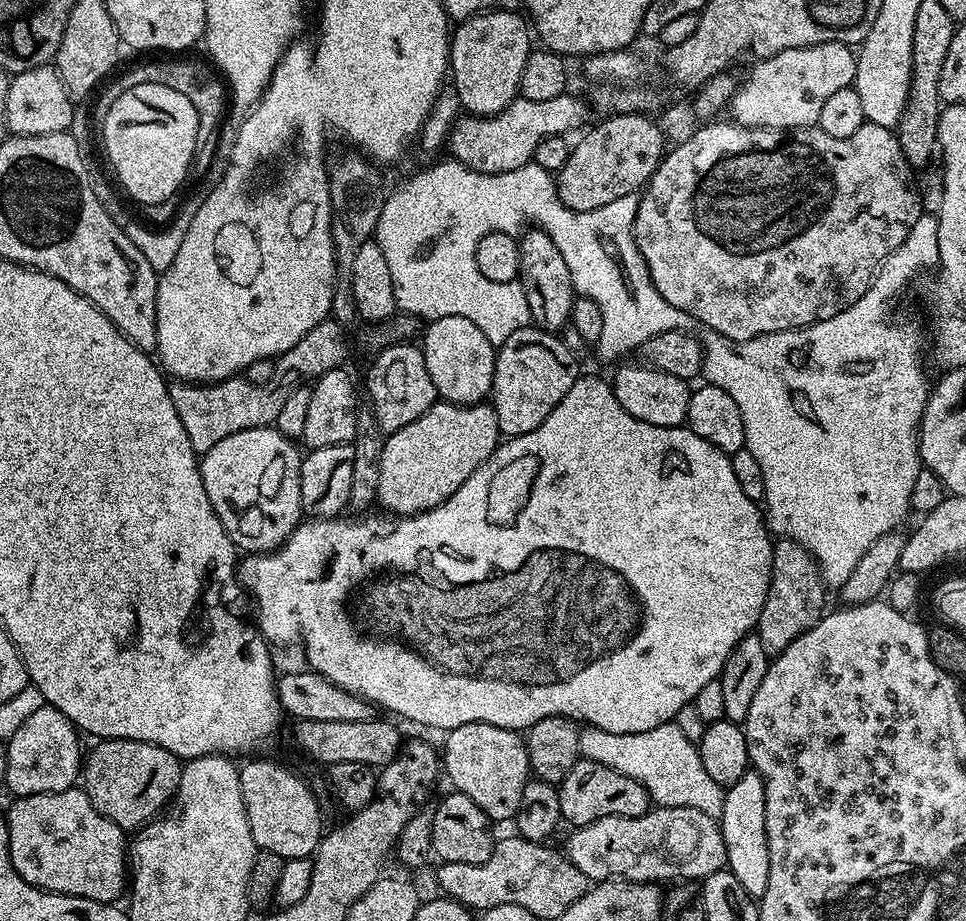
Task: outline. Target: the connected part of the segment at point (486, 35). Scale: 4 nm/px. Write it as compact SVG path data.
M519 11L479 12L455 25L450 36L450 83L458 90L460 107L465 113L472 116L496 116L506 106L510 106L512 100L517 99L522 82L522 66L526 66L526 58L534 48L534 44L528 41L528 32L530 36L529 21Z

